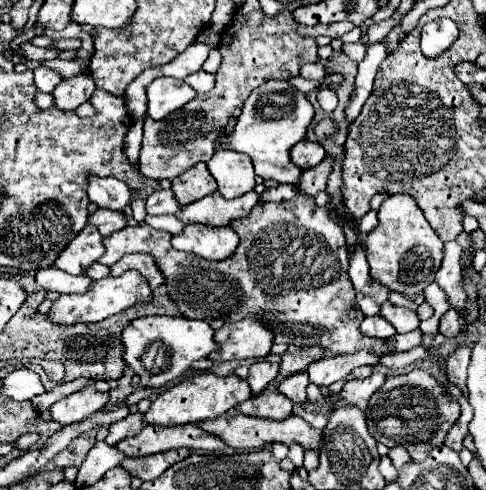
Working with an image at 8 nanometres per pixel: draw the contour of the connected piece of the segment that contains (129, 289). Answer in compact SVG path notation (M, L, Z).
M125 272L123 276L119 278L113 278L113 276L107 276L103 280L97 280L97 282L91 282L89 286L89 292L85 294L63 294L59 296L51 310L47 312L47 318L53 322L53 324L59 324L59 326L71 326L71 324L77 324L77 322L101 322L137 302L147 302L151 296L151 290L149 286L145 284L143 276L139 272Z

